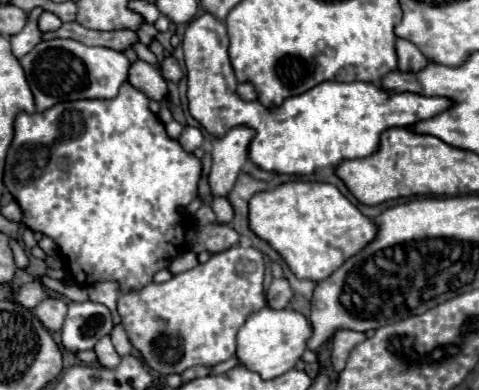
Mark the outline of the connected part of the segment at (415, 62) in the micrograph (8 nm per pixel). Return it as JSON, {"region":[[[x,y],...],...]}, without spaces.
{"region":[[[406,39],[396,41],[396,53],[398,53],[398,69],[400,71],[416,73],[428,65],[428,59],[420,53],[420,49]]]}

